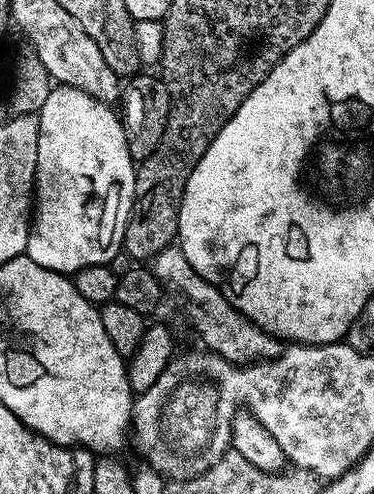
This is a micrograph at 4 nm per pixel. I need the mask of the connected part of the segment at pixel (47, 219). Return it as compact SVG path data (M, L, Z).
M58 84L51 89L37 116L34 200L25 257L40 264L40 268L67 276L77 274L80 268L105 266L123 249L124 232L134 203L136 163L128 152L128 140L119 111L99 98L88 96L88 92L80 92L80 88Z

